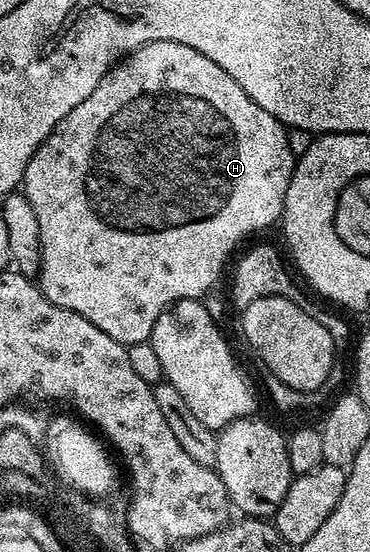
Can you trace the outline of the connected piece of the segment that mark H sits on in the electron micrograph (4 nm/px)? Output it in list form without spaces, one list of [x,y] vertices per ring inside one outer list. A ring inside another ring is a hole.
[[[152,41],[115,63],[108,74],[102,78],[100,85],[96,85],[96,89],[92,89],[92,93],[88,93],[88,97],[84,97],[84,101],[80,101],[80,105],[76,105],[76,109],[72,109],[72,113],[68,113],[68,117],[64,117],[64,121],[60,121],[60,125],[56,125],[56,129],[52,129],[50,136],[38,146],[36,153],[28,161],[26,172],[22,178],[26,200],[32,205],[32,209],[36,212],[36,221],[40,224],[42,268],[38,270],[36,282],[42,288],[44,297],[48,297],[48,301],[52,301],[52,305],[60,305],[60,309],[68,309],[72,313],[80,313],[80,317],[88,317],[88,321],[92,321],[92,325],[96,325],[96,329],[104,329],[104,333],[108,333],[108,337],[112,337],[112,341],[120,341],[127,345],[147,342],[160,313],[164,313],[166,307],[171,307],[173,303],[181,299],[201,300],[206,291],[219,282],[217,279],[221,277],[222,270],[226,267],[226,258],[233,253],[234,246],[241,239],[246,239],[249,235],[254,235],[257,231],[272,226],[273,223],[275,226],[281,220],[282,207],[286,204],[288,185],[292,181],[296,162],[296,156],[292,153],[292,149],[288,149],[286,133],[287,128],[284,124],[276,117],[272,117],[272,113],[264,113],[264,109],[260,109],[260,105],[256,105],[256,101],[252,101],[252,97],[248,97],[248,93],[244,93],[244,89],[240,89],[240,85],[236,85],[236,81],[232,81],[232,77],[228,77],[228,73],[224,73],[224,69],[220,69],[220,65],[216,65],[216,61],[204,57],[204,53],[200,53],[196,49],[188,49],[188,45],[180,45],[176,41]]]

